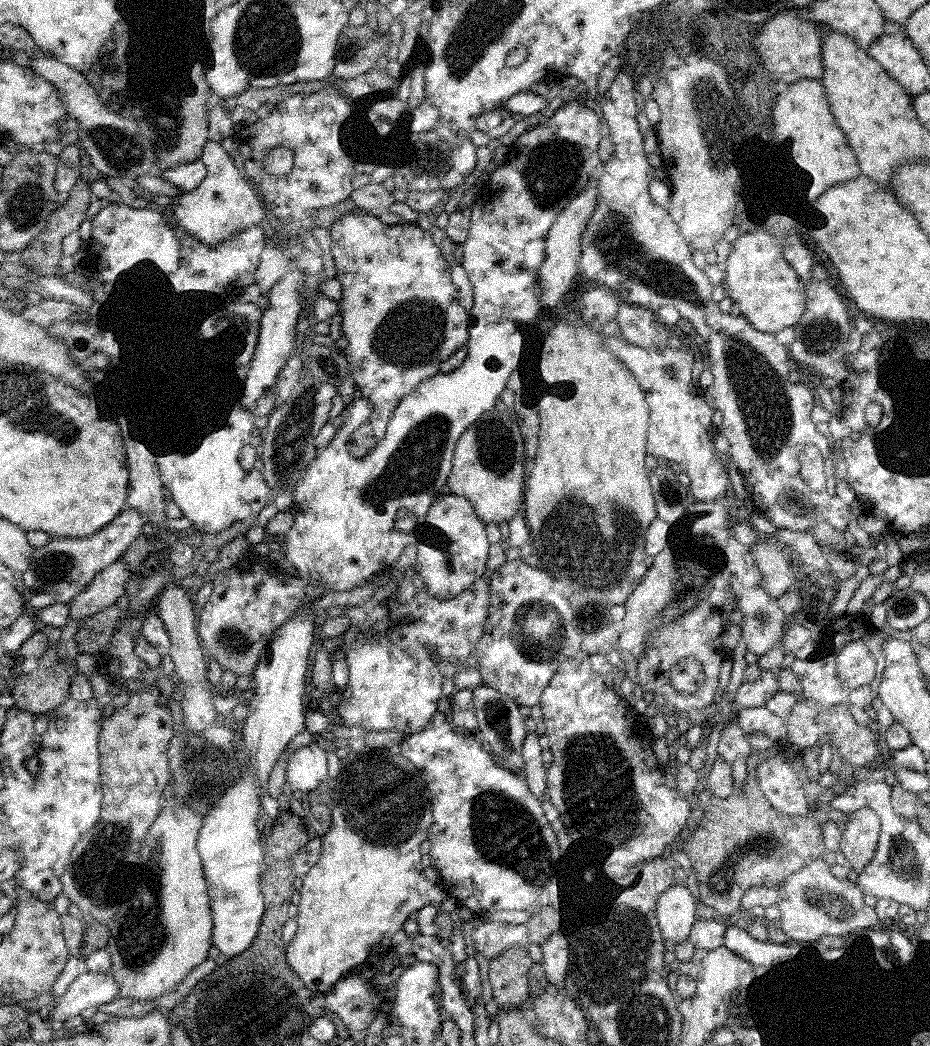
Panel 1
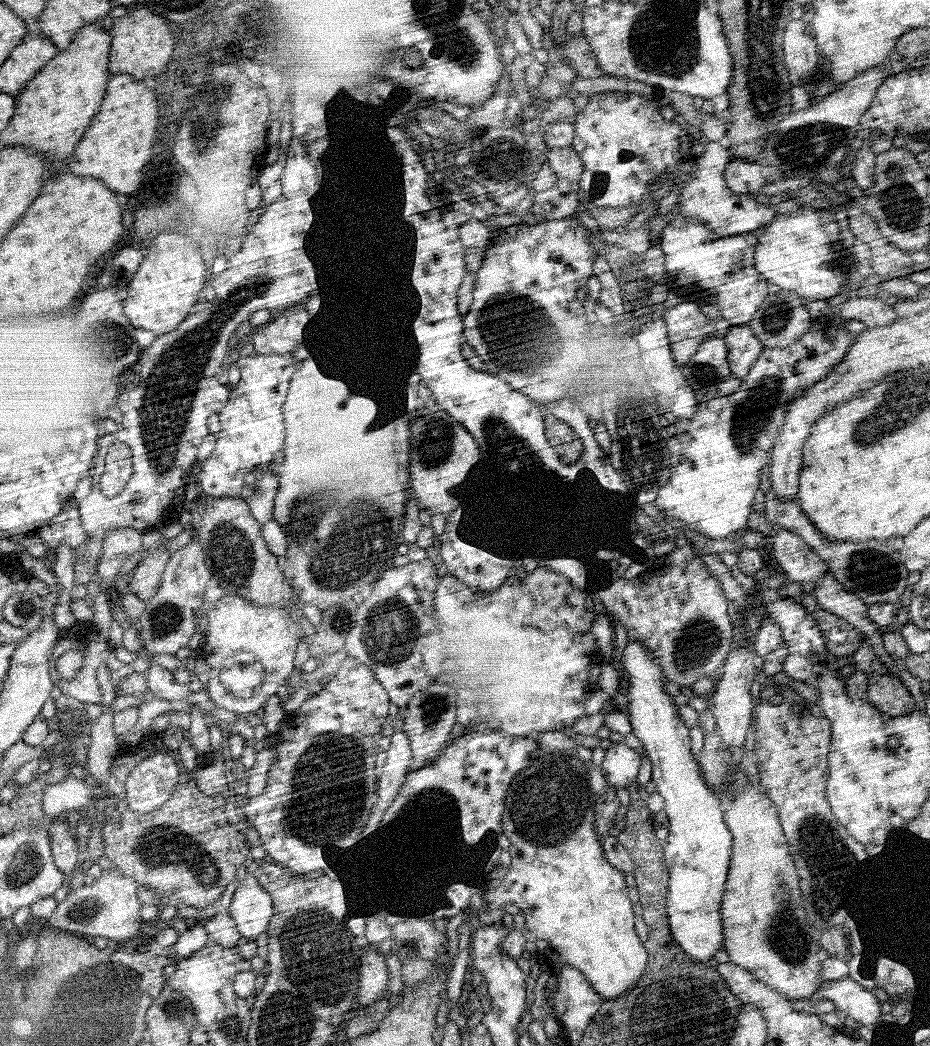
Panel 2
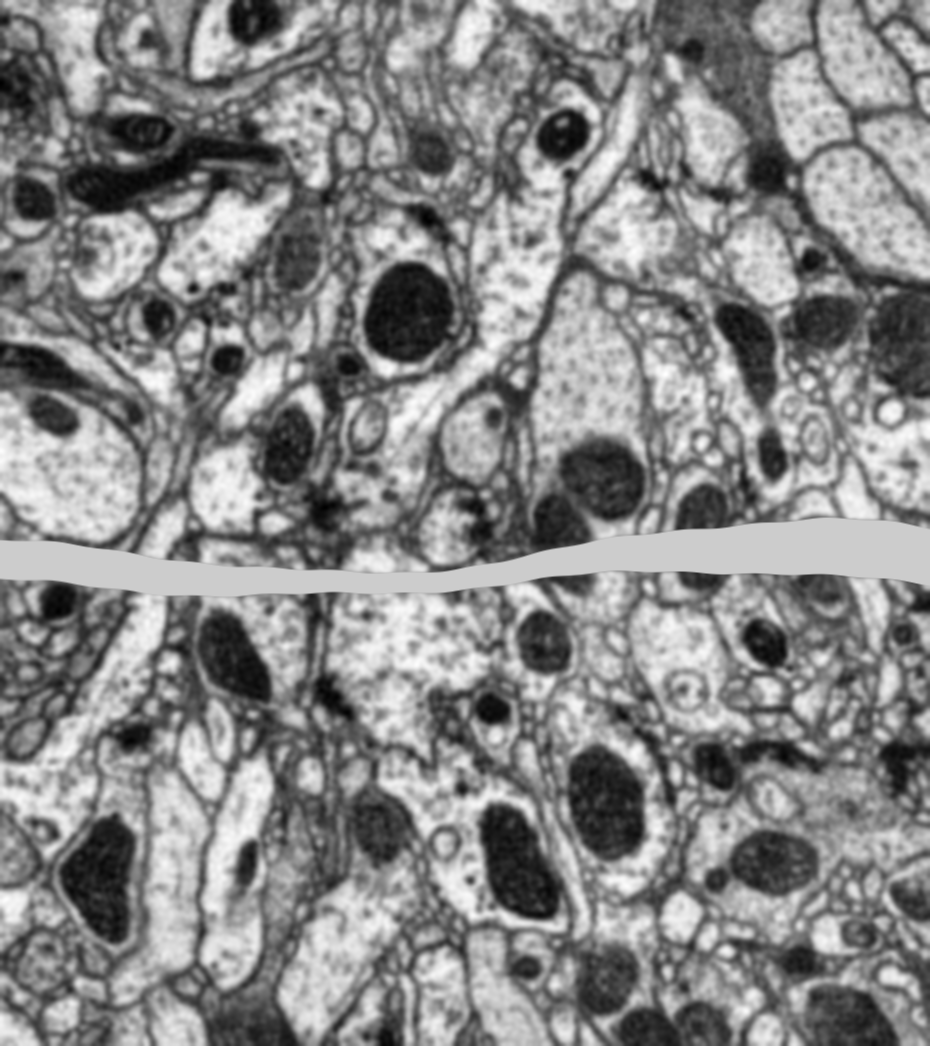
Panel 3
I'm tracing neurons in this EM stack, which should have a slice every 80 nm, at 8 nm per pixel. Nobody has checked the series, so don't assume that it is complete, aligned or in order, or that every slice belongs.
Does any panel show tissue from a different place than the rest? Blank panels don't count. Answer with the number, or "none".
none

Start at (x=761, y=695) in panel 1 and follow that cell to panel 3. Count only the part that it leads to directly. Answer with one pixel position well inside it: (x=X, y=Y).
(x=765, y=692)

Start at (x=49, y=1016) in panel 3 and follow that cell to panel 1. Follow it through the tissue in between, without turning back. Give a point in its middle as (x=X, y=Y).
(x=93, y=989)

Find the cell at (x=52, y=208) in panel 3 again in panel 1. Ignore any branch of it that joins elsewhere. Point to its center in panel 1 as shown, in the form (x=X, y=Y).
(x=30, y=194)

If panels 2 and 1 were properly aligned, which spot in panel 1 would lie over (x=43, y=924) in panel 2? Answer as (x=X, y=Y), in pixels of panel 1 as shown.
(x=886, y=924)

